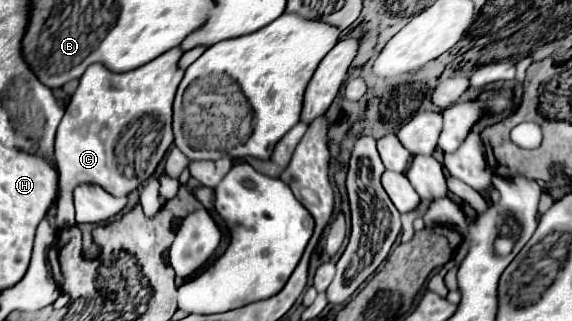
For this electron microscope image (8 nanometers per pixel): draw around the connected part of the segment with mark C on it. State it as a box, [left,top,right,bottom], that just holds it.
[55,47,183,231]

